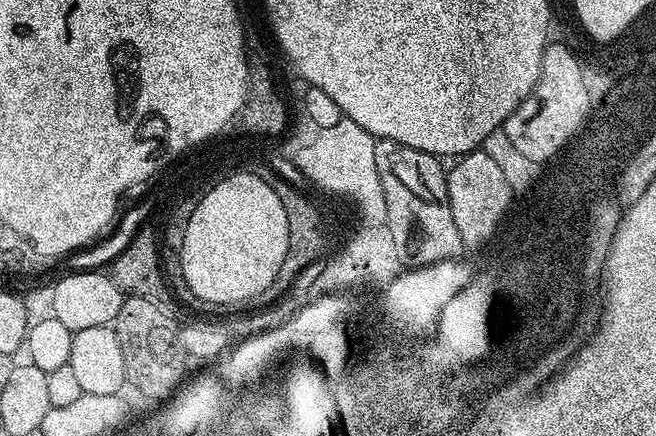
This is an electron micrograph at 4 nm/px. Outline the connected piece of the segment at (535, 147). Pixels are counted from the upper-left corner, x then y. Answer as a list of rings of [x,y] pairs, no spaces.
[[[548,48],[540,64],[540,77],[534,90],[505,118],[502,133],[524,160],[531,157],[540,160],[540,157],[551,156],[563,143],[564,136],[569,135],[583,119],[587,97],[576,65],[577,62],[564,48]]]

